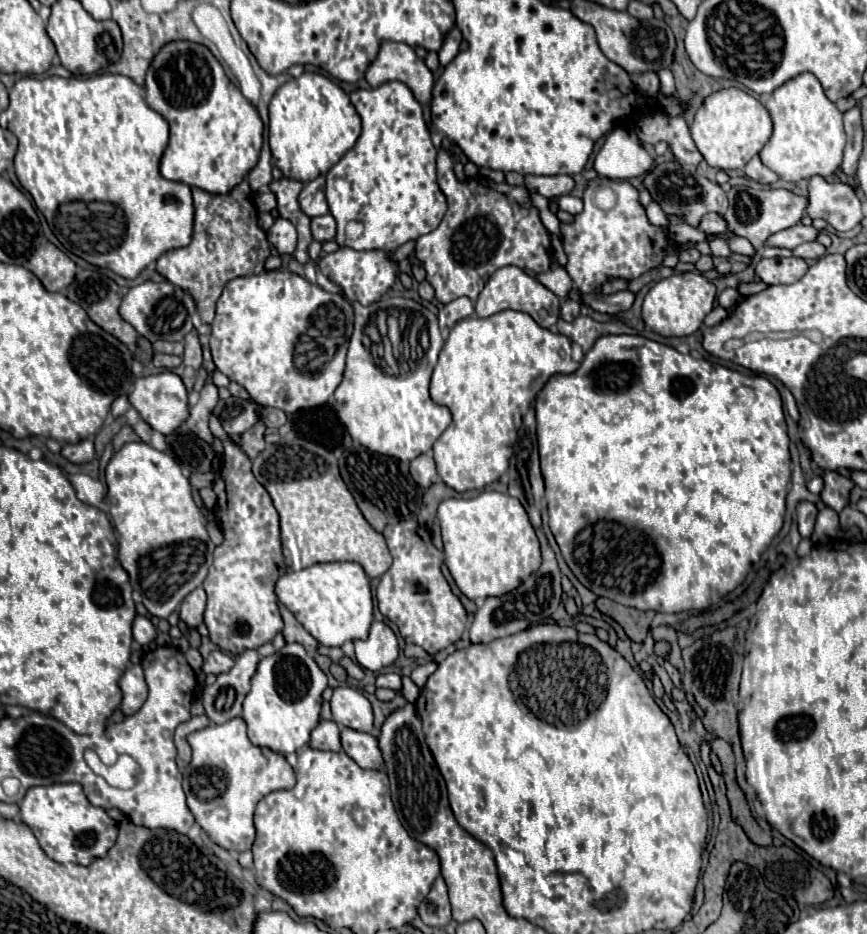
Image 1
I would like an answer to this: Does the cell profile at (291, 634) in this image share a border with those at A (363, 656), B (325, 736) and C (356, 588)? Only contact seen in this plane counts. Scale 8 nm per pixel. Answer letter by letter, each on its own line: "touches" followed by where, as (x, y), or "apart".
A: apart
B: apart
C: touches (300, 623)

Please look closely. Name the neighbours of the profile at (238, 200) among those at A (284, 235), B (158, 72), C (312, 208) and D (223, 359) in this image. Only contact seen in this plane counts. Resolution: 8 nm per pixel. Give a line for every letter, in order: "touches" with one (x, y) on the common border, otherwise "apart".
A: touches (268, 241)
B: touches (218, 193)
C: apart
D: touches (223, 288)

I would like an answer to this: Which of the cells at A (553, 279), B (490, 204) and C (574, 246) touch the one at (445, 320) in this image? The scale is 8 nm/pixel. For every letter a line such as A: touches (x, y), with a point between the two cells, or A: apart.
A: apart
B: touches (460, 297)
C: apart

